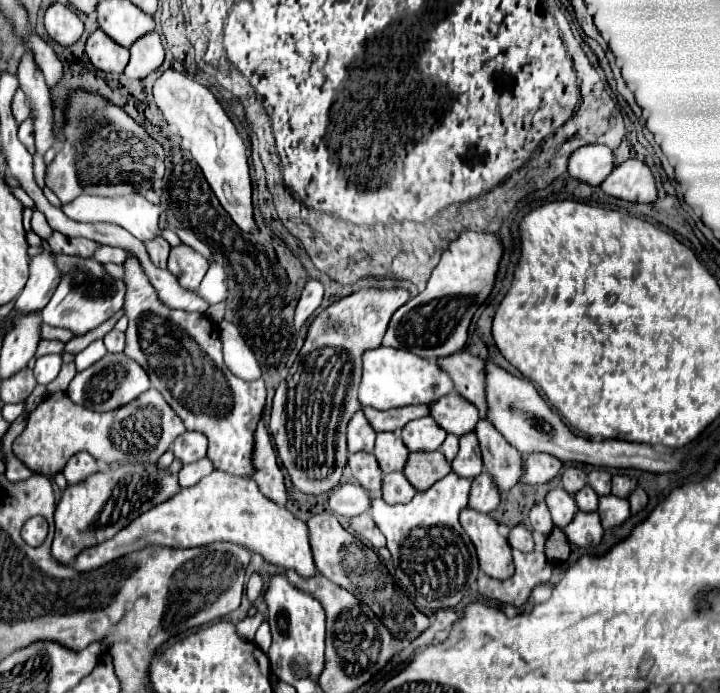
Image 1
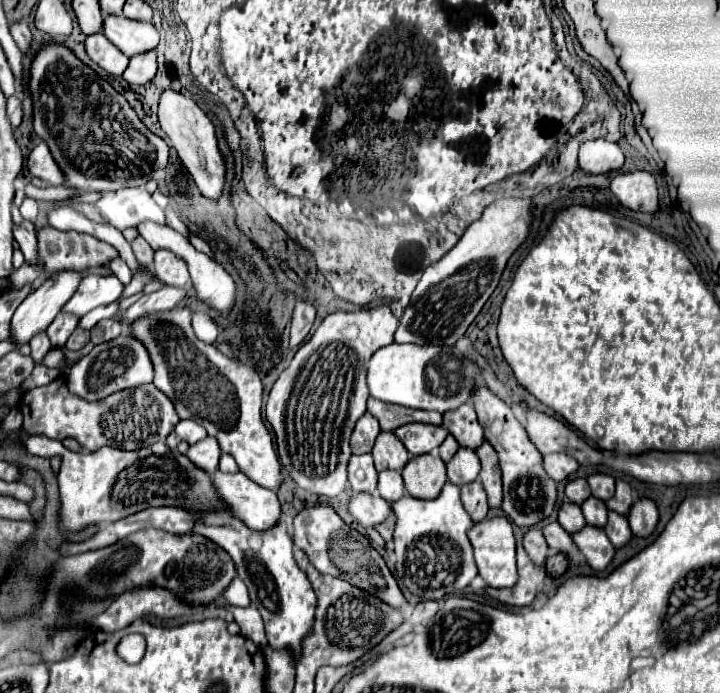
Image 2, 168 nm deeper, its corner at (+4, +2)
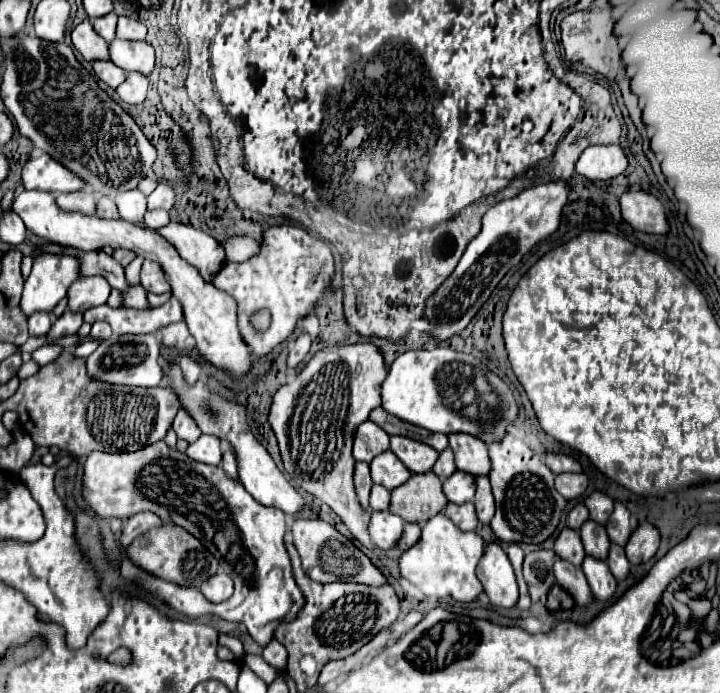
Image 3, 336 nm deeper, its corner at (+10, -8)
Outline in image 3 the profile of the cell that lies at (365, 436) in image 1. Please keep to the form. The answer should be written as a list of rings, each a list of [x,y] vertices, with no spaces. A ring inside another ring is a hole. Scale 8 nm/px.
[[[371,420],[363,422],[355,432],[355,444],[353,444],[353,458],[371,462],[381,452],[389,450],[389,436],[385,430],[381,430]]]

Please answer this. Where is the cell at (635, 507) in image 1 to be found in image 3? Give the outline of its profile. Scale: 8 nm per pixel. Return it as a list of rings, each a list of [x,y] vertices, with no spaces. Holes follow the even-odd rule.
[[[641,522],[633,530],[629,542],[625,544],[625,552],[631,564],[647,562],[649,558],[653,558],[657,548],[659,548],[659,530],[649,522]]]

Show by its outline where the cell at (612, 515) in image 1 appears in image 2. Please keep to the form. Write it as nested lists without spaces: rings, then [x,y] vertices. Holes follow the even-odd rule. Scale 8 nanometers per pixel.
[[[609,512],[609,522],[605,526],[605,534],[609,536],[609,540],[615,548],[623,548],[631,540],[631,528],[627,524],[627,518],[619,516],[617,512]]]

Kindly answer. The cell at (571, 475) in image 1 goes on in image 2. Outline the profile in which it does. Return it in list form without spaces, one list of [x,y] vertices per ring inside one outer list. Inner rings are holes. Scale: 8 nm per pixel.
[[[585,478],[571,480],[571,482],[565,486],[565,496],[567,496],[573,504],[583,504],[583,502],[591,496],[591,490],[589,490],[587,480],[585,480]]]

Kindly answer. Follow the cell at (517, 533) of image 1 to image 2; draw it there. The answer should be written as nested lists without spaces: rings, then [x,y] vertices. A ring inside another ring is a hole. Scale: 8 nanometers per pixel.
[[[531,528],[525,538],[523,538],[523,546],[531,558],[533,564],[539,564],[539,566],[545,566],[545,560],[549,556],[549,546],[545,542],[545,536],[539,528]]]

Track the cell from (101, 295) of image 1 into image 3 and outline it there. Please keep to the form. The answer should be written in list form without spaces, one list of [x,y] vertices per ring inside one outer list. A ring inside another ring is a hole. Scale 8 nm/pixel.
[[[101,276],[77,278],[67,294],[67,308],[73,312],[83,312],[89,306],[101,306],[107,302],[111,294],[109,282]]]

